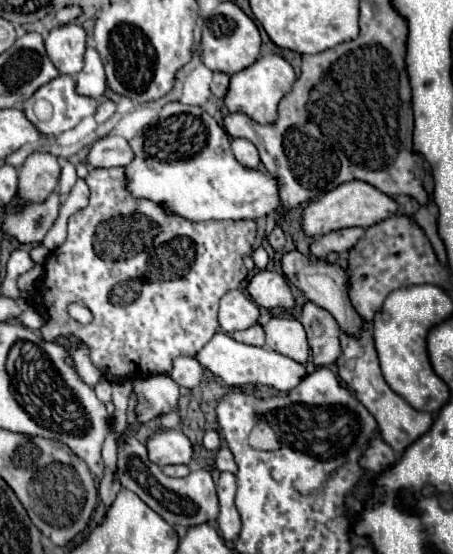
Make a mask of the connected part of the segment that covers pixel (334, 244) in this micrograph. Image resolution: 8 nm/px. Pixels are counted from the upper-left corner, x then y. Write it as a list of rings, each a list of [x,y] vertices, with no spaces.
[[[344,228],[344,230],[324,234],[320,240],[316,240],[310,246],[310,252],[316,258],[326,258],[326,254],[330,252],[340,254],[344,250],[350,250],[358,242],[358,238],[362,238],[362,234],[364,234],[364,228]]]

